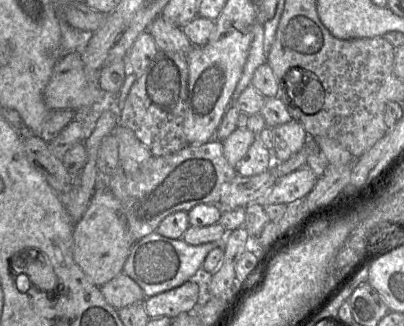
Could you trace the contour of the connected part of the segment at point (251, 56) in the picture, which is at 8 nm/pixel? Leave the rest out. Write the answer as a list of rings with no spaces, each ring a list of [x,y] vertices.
[[[256,22],[253,27],[253,40],[249,49],[247,60],[245,62],[242,75],[232,94],[230,103],[227,109],[233,107],[243,92],[243,90],[251,84],[251,79],[257,67],[266,63],[266,53],[263,46],[264,30],[263,24]]]

